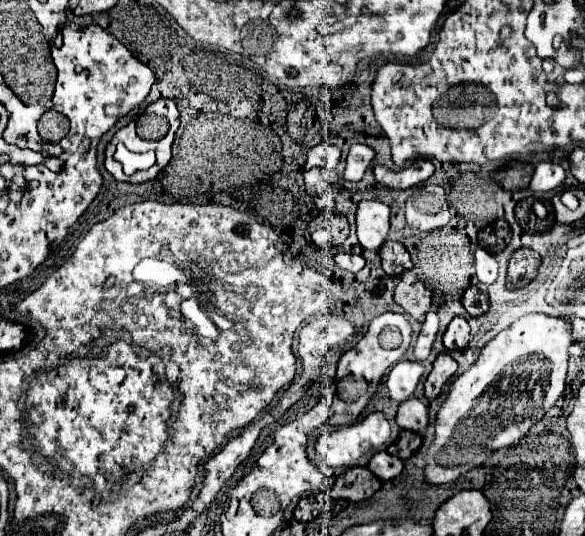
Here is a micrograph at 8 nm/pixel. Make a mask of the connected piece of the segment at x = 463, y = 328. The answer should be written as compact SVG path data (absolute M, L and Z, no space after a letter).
M455 317L443 335L443 345L447 351L455 351L467 347L467 343L469 343L469 325L463 317Z

